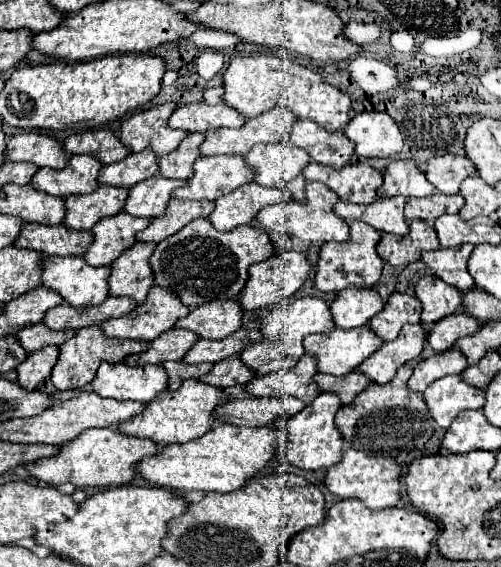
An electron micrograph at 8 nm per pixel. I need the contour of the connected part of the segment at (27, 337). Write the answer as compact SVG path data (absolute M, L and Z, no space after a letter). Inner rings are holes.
M38 323L38 325L30 325L30 327L24 327L16 333L18 341L22 343L22 347L32 353L32 351L38 351L42 347L48 347L48 345L62 345L66 343L68 339L72 339L72 335L76 335L76 331L72 329L64 329L64 331L52 331L48 329L46 325Z

